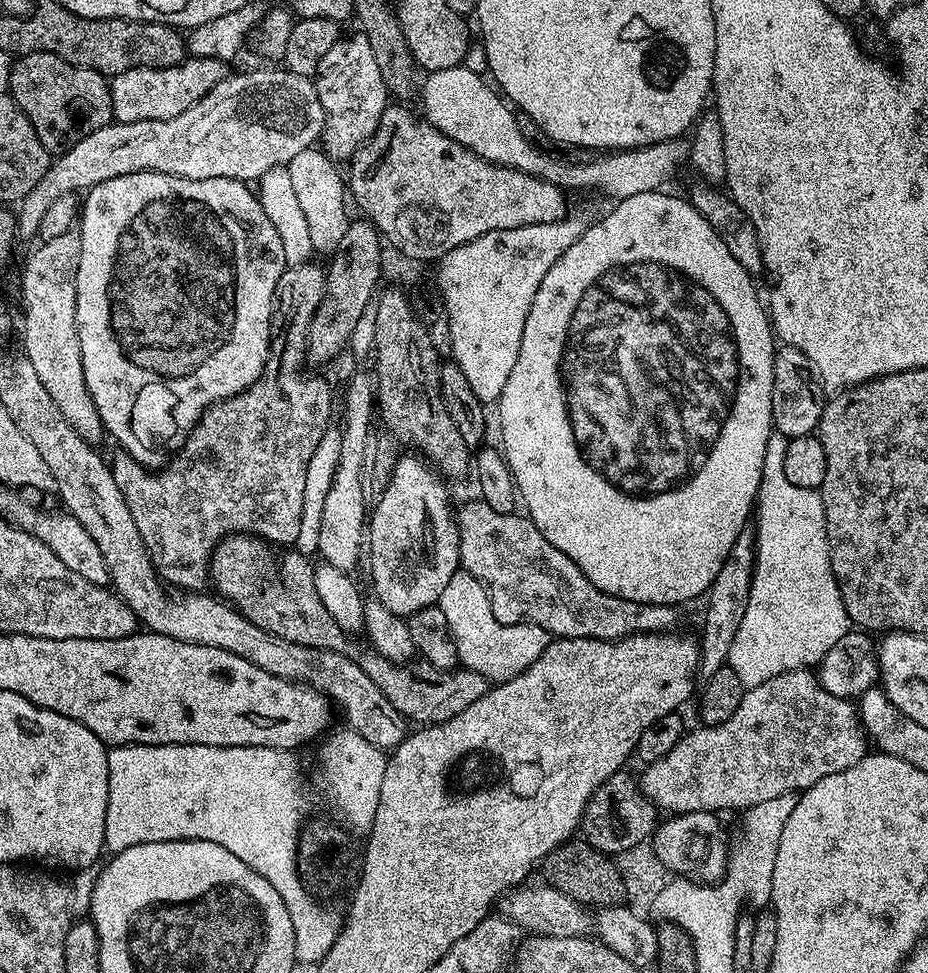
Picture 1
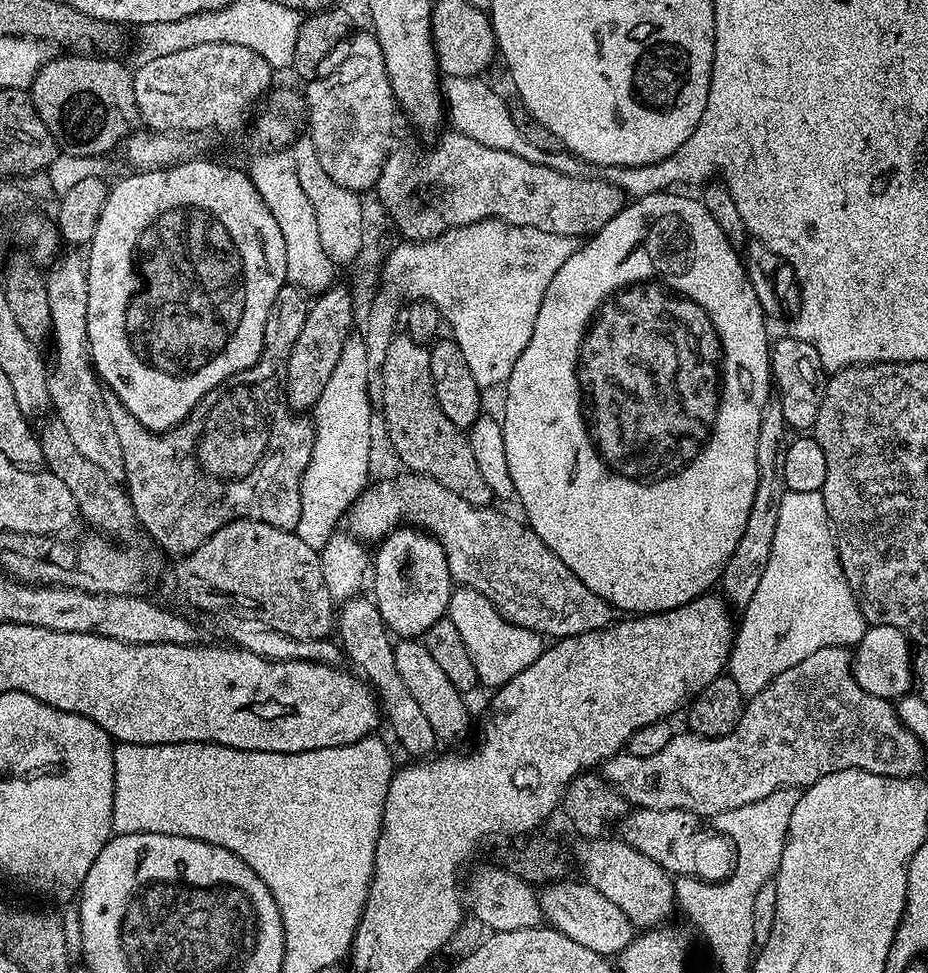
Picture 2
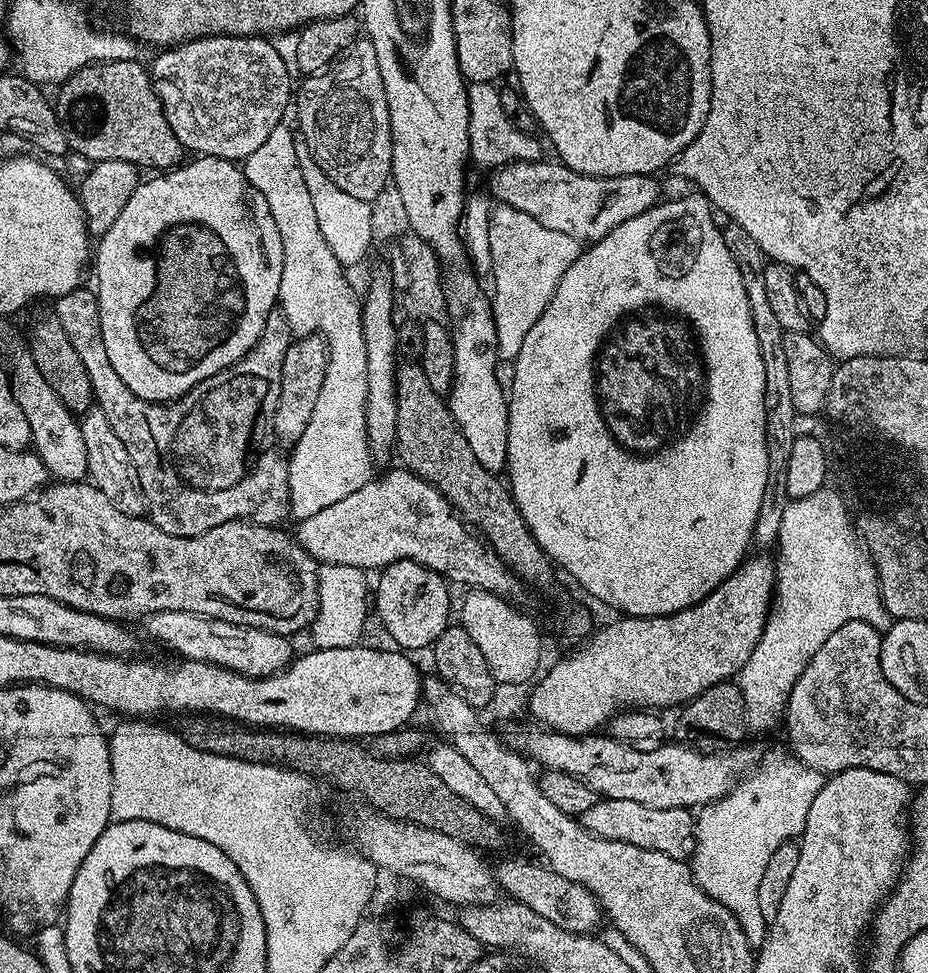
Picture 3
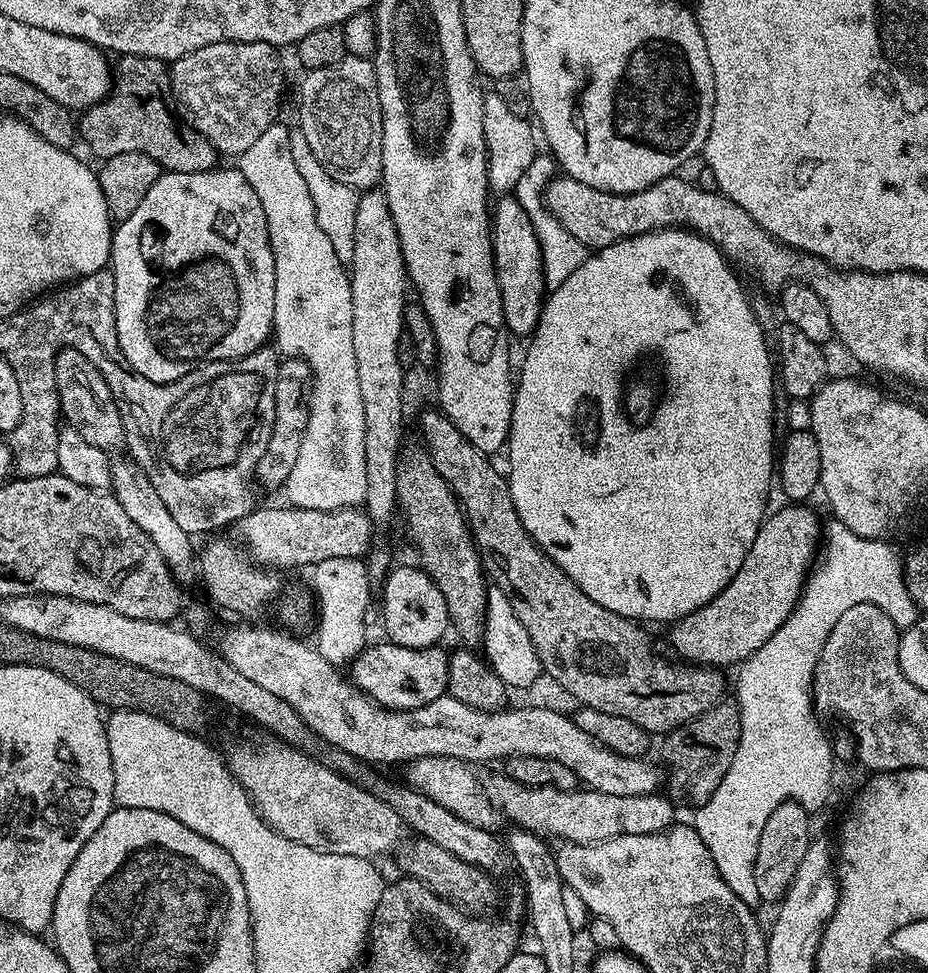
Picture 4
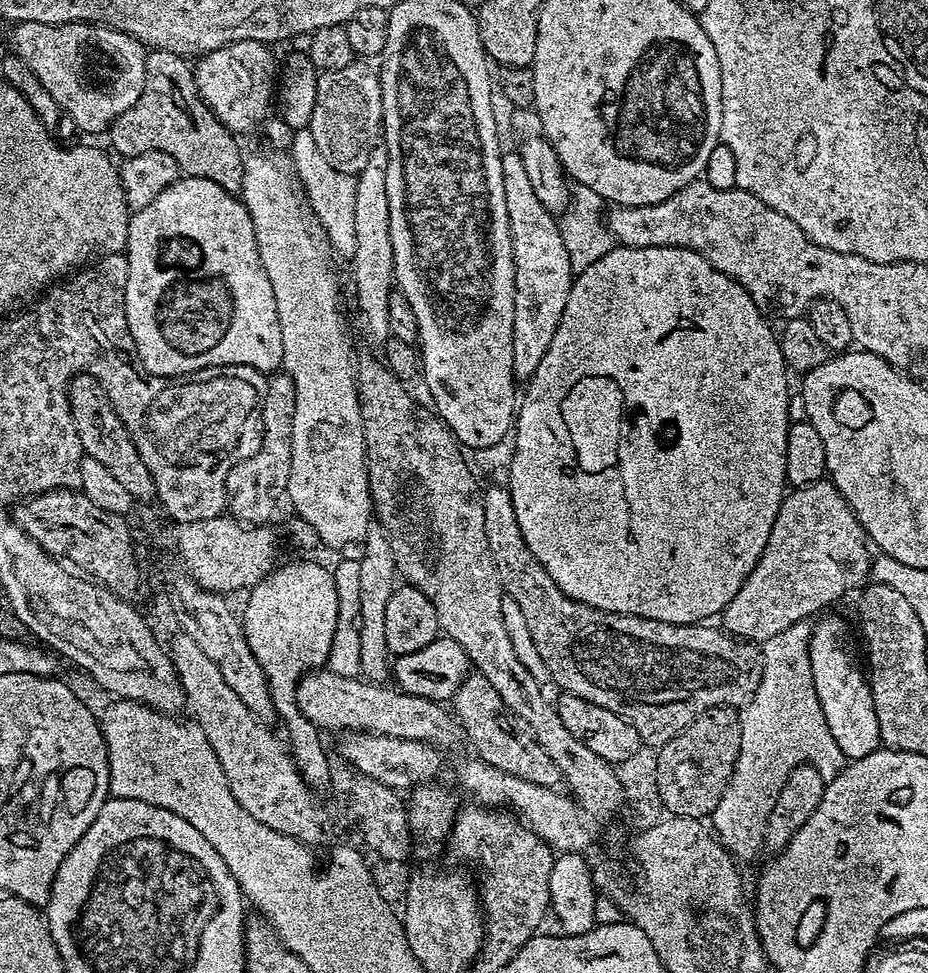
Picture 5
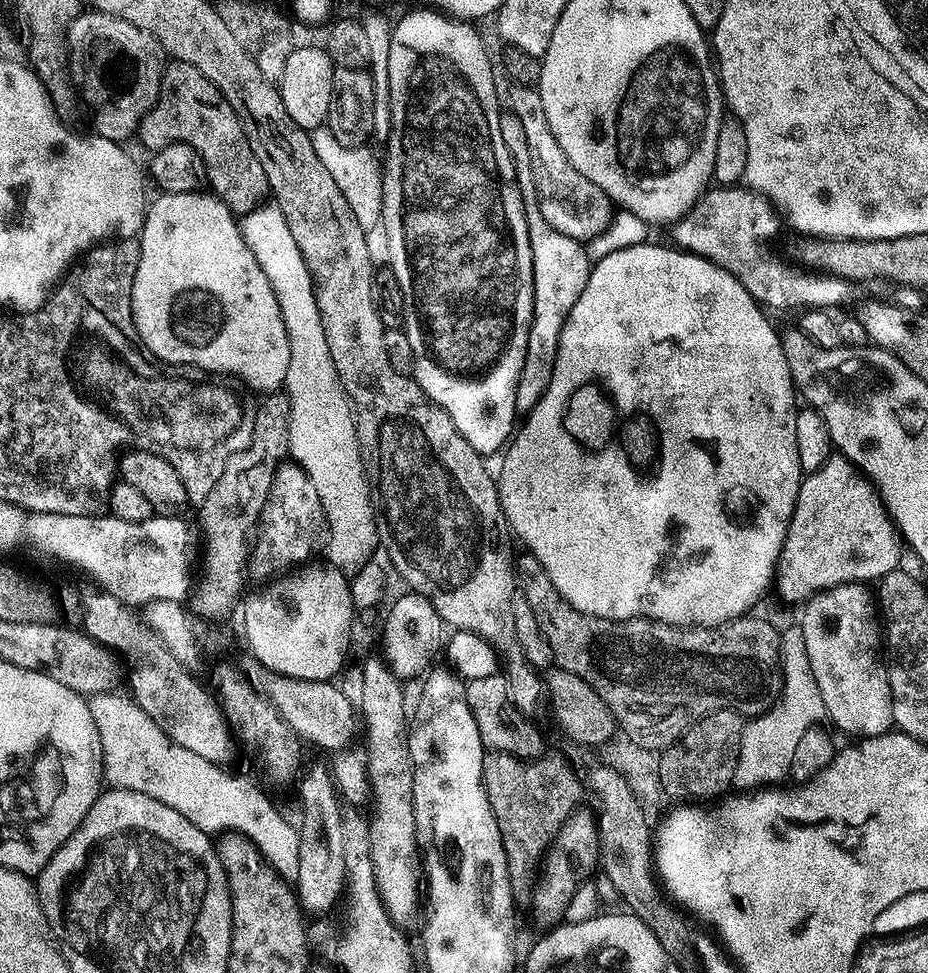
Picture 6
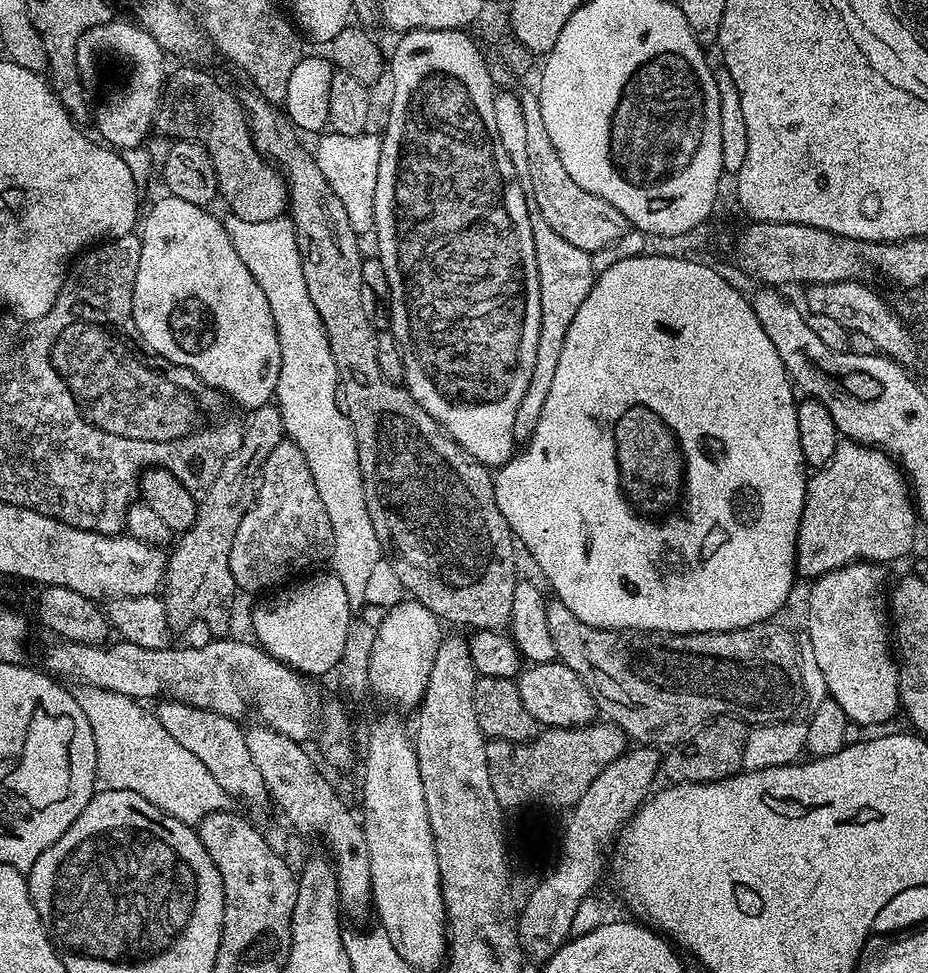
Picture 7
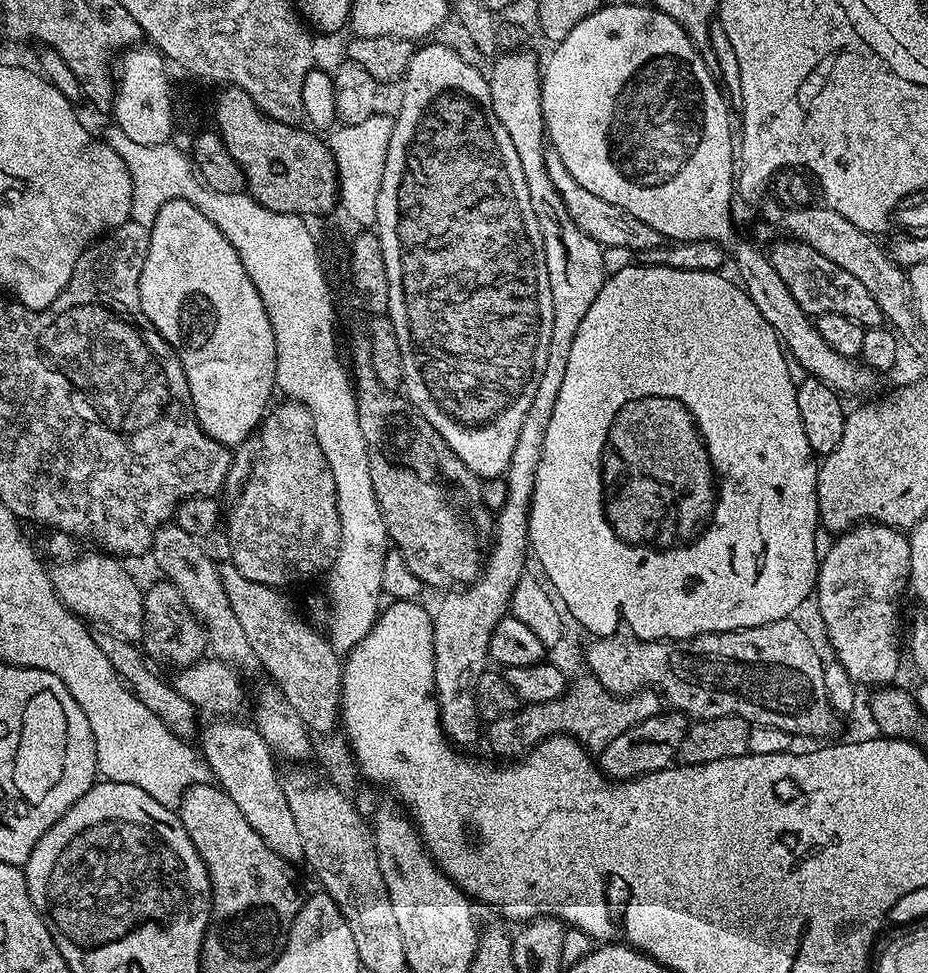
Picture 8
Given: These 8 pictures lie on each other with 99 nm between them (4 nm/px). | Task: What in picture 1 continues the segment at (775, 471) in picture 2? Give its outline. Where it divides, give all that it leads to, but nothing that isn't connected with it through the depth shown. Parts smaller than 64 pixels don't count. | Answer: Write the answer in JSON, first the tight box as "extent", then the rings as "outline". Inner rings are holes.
{"extent":[698,527,756,681],"outline":[[[751,527],[743,528],[726,558],[722,562],[722,570],[718,570],[718,578],[708,587],[706,601],[708,609],[704,612],[704,625],[700,628],[698,643],[700,645],[701,681],[714,678],[718,670],[728,663],[730,646],[734,646],[734,634],[738,634],[738,626],[742,626],[742,614],[746,612],[746,602],[750,598],[752,571],[756,568],[756,537]]]}

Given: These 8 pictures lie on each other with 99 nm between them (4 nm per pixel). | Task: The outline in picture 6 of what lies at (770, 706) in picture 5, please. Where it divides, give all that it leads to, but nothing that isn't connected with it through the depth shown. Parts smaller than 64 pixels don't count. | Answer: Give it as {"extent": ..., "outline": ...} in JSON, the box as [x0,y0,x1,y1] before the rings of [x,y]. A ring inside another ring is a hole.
{"extent":[734,627,825,790],"outline":[[[799,627],[783,629],[780,638],[780,671],[782,683],[779,685],[775,704],[761,716],[749,719],[744,725],[734,781],[737,789],[759,790],[783,781],[780,779],[789,775],[791,758],[794,757],[794,750],[802,736],[813,731],[820,724],[820,719],[825,719],[822,694],[818,694],[818,686],[810,670],[810,658],[806,658],[806,646],[802,642]]]}

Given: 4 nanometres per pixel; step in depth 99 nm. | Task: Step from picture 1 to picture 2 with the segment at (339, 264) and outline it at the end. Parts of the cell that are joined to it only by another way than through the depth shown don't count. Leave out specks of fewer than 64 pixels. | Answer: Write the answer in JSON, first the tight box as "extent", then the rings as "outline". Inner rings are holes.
{"extent":[284,282,353,414],"outline":[[[340,282],[333,283],[309,303],[306,322],[302,322],[298,342],[294,342],[294,350],[290,350],[290,362],[286,362],[284,389],[293,413],[304,414],[315,409],[322,390],[326,390],[326,382],[330,382],[330,374],[334,374],[334,366],[338,366],[342,346],[353,331],[351,328],[352,296]]]}

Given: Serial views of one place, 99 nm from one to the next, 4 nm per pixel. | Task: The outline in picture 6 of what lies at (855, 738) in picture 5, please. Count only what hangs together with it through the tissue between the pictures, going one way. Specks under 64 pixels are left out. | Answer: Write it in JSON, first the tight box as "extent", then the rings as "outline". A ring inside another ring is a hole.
{"extent":[798,584,893,738],"outline":[[[843,584],[828,592],[819,592],[803,605],[798,627],[806,646],[806,658],[810,658],[810,670],[822,694],[827,719],[833,720],[842,731],[854,738],[881,736],[893,727],[892,695],[888,685],[888,670],[882,659],[882,624],[878,619],[878,604],[862,584]]]}

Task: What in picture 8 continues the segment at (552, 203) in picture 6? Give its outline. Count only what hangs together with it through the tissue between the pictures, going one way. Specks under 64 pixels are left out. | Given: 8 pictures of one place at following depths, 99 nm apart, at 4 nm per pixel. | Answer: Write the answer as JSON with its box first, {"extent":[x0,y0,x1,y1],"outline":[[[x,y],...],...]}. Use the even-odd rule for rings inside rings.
{"extent":[545,150,665,254],"outline":[[[554,150],[547,151],[545,156],[547,173],[550,175],[551,182],[554,183],[554,188],[558,190],[571,220],[588,237],[598,241],[601,247],[626,249],[635,254],[665,245],[665,236],[659,234],[652,226],[646,225],[646,222],[642,222],[640,218],[622,210],[620,206],[602,201],[602,198],[598,198],[596,194],[591,194],[584,186],[579,185]]]}

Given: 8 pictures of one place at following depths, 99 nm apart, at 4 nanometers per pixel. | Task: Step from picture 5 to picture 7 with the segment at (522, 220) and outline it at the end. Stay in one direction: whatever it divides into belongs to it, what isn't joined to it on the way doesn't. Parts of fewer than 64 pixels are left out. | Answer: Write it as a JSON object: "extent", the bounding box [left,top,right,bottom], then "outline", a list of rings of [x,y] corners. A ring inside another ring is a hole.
{"extent":[494,91,594,442],"outline":[[[514,91],[495,93],[494,122],[498,122],[498,138],[502,138],[502,147],[510,154],[510,162],[514,166],[514,174],[522,186],[522,194],[526,198],[526,210],[530,214],[530,226],[534,234],[534,250],[538,262],[538,286],[542,294],[542,326],[538,330],[538,355],[534,358],[534,374],[530,374],[530,386],[526,386],[526,394],[522,394],[522,403],[514,414],[514,441],[527,442],[534,434],[534,426],[538,426],[538,418],[542,418],[542,406],[546,406],[546,397],[550,394],[550,385],[558,367],[558,358],[562,355],[562,346],[566,346],[566,334],[570,331],[570,322],[574,322],[574,314],[582,302],[586,302],[586,294],[590,294],[594,271],[593,257],[577,246],[562,238],[550,228],[550,223],[542,216],[534,198],[533,183],[530,182],[529,155],[526,147],[526,123],[522,112],[522,102]]]}

